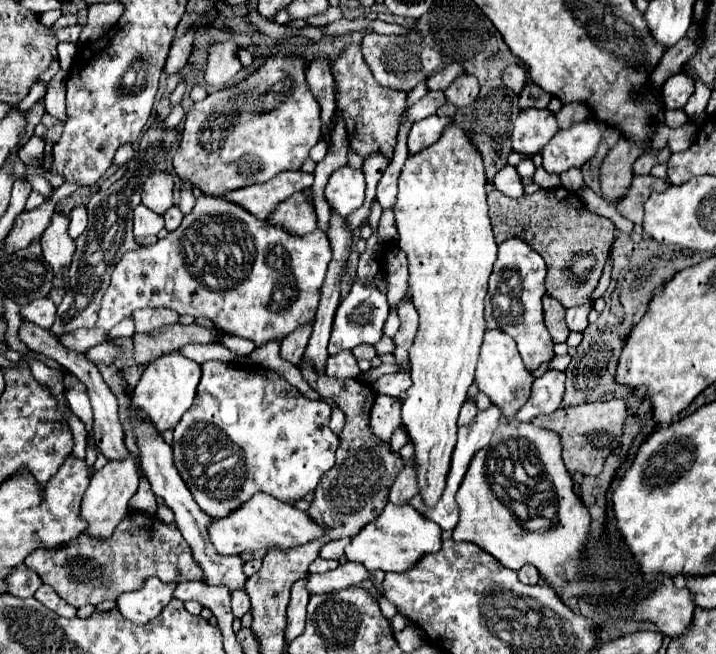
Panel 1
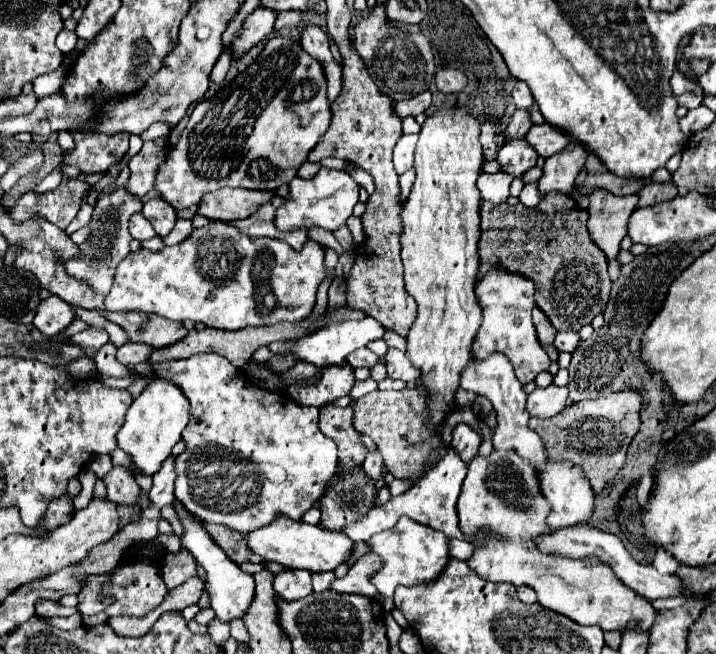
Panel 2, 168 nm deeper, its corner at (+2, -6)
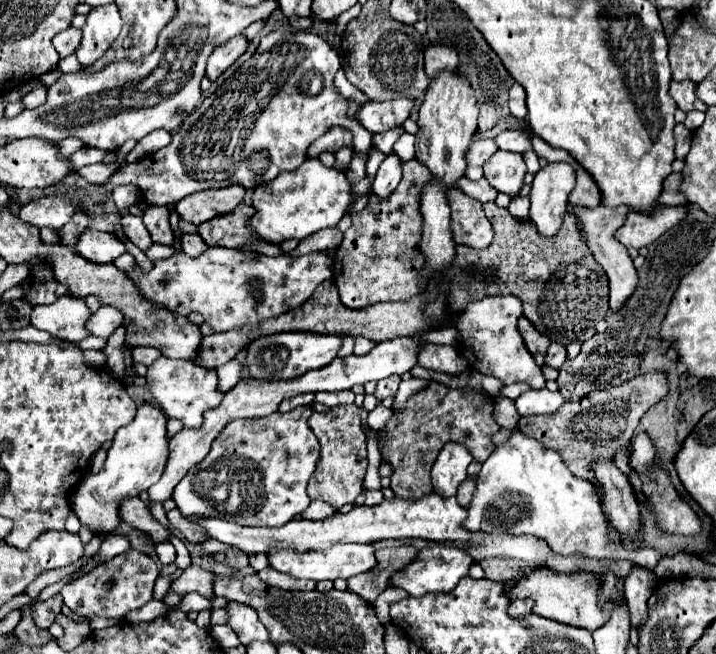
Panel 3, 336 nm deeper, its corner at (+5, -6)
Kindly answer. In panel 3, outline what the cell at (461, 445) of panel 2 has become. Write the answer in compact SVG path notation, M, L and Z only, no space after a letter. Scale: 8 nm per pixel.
M447 443L431 469L433 491L441 497L453 497L457 487L467 479L467 465L471 461L469 451L461 443Z

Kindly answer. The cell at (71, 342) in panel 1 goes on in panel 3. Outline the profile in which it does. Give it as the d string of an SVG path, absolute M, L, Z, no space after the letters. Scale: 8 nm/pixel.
M109 305L99 307L97 313L93 313L87 321L87 329L91 331L91 335L95 337L103 337L109 339L111 333L123 323L123 313L119 313L117 309L111 309Z

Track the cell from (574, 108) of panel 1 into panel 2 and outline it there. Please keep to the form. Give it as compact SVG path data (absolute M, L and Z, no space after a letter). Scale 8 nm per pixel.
M534 125L528 135L528 143L538 151L540 157L550 157L554 153L560 153L568 143L570 137L562 133L562 129L552 129L552 125Z

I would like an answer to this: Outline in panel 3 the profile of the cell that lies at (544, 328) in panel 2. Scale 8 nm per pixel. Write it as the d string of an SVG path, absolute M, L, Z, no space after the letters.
M519 317L517 329L519 329L523 341L527 343L527 351L531 351L531 355L535 357L535 363L537 363L537 365L543 365L545 353L547 353L547 347L549 347L547 337L543 337L541 333L537 333L537 331L533 329L533 325L531 325L525 317Z

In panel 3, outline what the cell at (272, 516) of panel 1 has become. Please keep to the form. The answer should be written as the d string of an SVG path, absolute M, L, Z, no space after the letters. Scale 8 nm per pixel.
M345 543L345 545L335 545L327 551L305 551L305 553L295 553L295 551L271 551L269 555L269 565L281 573L289 573L291 577L297 579L311 579L311 581L335 581L335 579L349 579L353 575L371 571L377 565L377 559L373 555L373 545L359 545L359 543Z

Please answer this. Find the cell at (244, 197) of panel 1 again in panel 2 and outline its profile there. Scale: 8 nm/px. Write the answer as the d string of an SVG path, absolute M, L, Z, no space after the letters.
M218 189L212 193L206 193L202 199L198 213L208 219L220 219L220 221L238 221L250 217L254 209L270 201L276 193L266 191L250 191L250 189Z

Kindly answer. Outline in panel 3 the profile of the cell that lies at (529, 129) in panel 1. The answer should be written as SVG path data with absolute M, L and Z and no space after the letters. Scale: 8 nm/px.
M509 151L493 153L483 165L483 177L489 181L489 185L493 185L493 189L509 197L519 195L525 173L527 167L523 157L519 153L509 153Z

